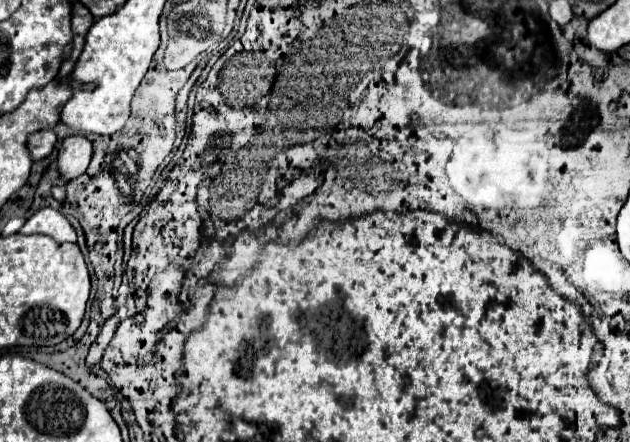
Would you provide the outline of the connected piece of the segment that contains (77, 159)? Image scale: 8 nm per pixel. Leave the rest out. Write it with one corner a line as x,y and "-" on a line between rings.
85,135
67,137
57,153
57,169
65,181
85,173
91,161
91,141

